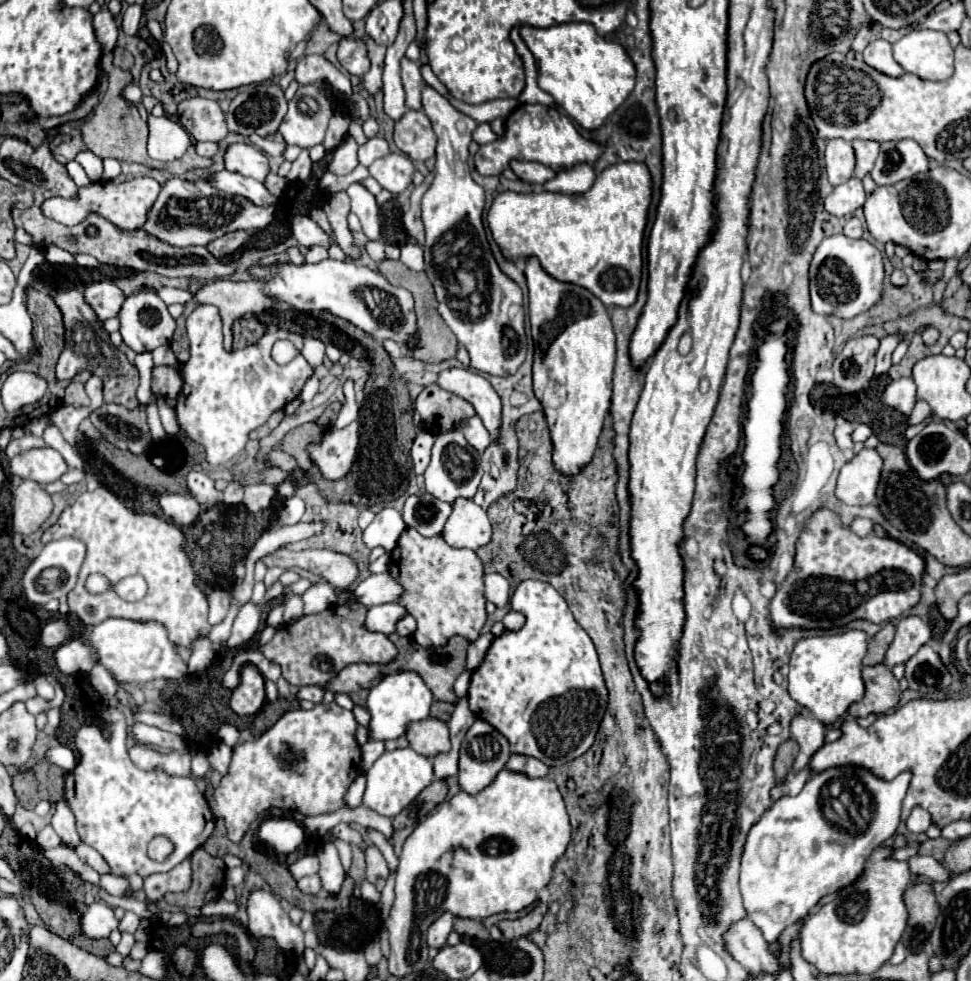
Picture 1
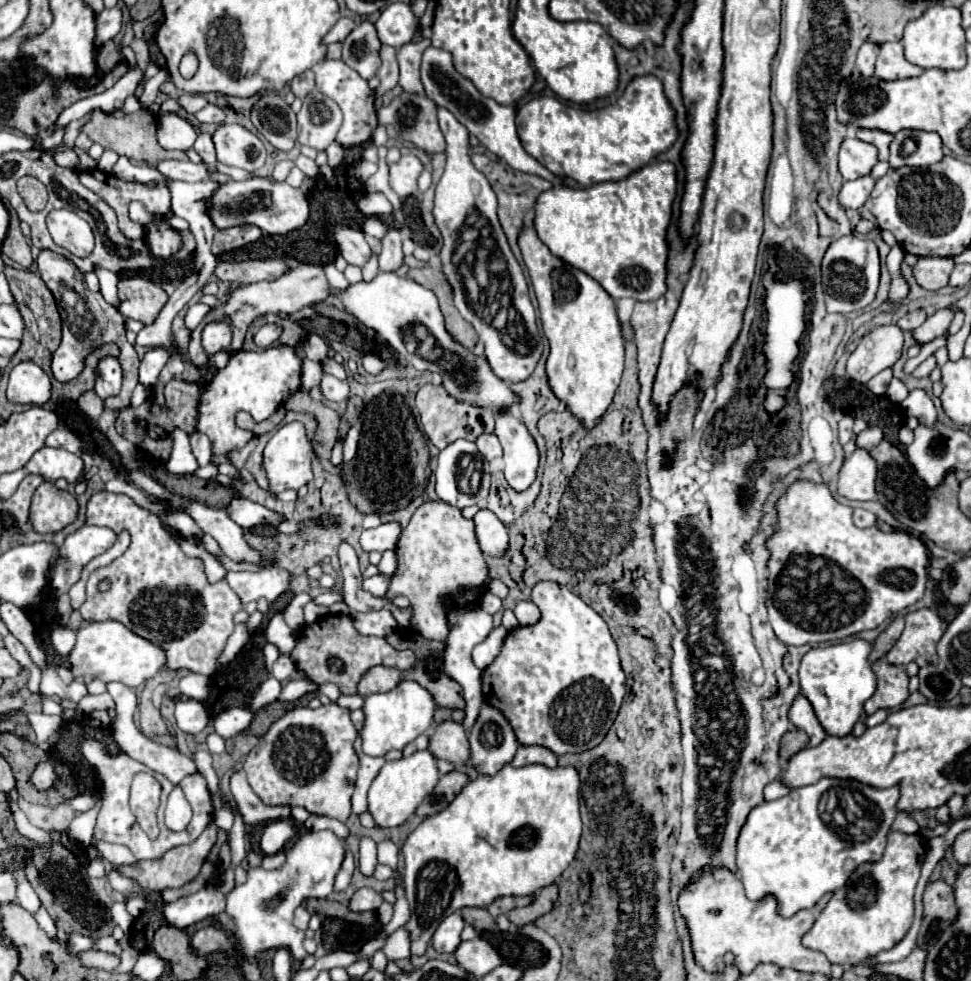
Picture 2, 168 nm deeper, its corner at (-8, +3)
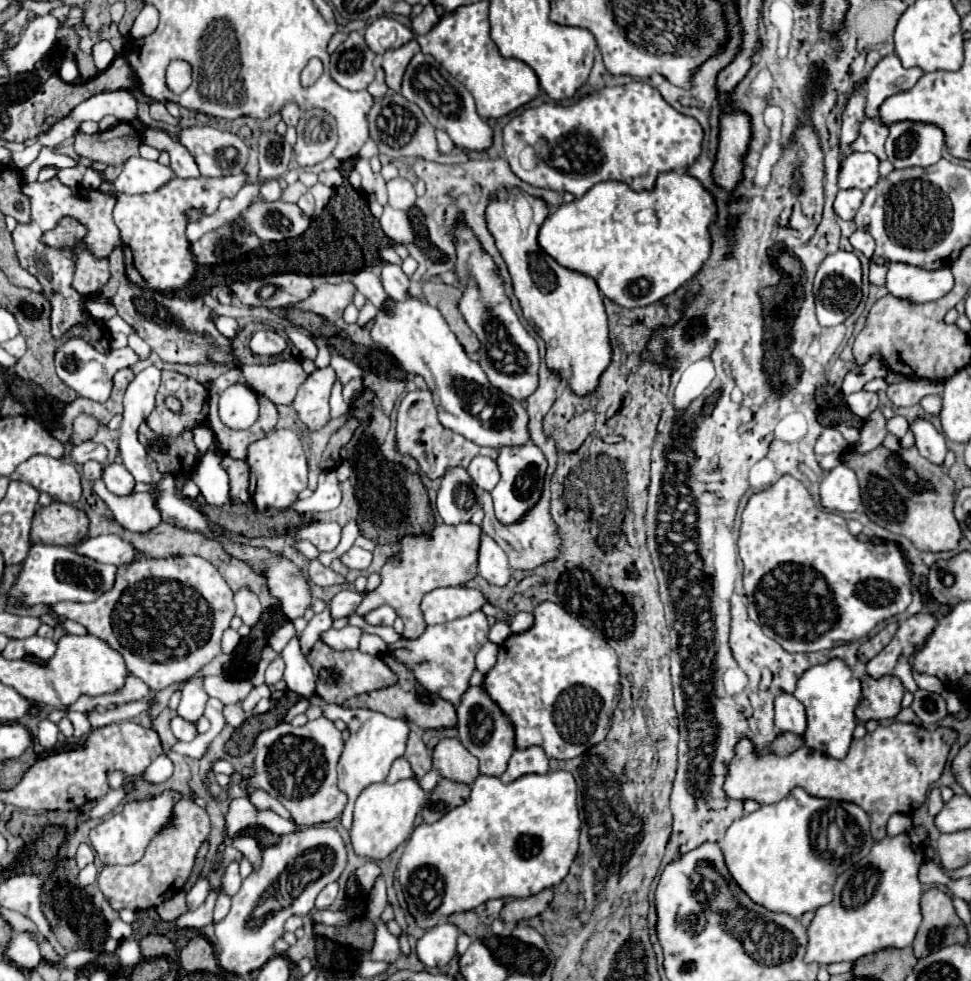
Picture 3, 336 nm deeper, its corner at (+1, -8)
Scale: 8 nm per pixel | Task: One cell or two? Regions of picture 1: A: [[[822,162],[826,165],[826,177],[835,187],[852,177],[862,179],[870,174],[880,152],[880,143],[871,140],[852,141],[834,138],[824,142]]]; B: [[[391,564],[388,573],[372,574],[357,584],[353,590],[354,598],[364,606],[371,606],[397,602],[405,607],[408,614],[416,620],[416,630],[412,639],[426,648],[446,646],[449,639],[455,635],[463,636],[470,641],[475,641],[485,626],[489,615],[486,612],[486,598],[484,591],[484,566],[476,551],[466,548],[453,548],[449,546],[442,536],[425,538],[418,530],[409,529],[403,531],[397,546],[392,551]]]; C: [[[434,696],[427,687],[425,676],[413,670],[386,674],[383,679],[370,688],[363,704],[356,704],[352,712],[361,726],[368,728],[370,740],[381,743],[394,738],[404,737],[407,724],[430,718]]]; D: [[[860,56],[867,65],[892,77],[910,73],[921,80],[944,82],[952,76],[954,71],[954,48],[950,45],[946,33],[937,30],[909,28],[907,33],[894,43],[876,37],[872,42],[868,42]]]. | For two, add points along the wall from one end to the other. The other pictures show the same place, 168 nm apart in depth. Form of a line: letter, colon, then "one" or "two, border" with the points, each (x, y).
A: two, border (852, 141), (851, 147), (855, 160), (853, 166), (854, 176)
B: two, border (388, 573), (404, 588), (404, 593), (399, 602)
C: two, border (364, 704), (370, 718), (368, 729)
D: two, border (892, 43), (892, 57), (905, 72)

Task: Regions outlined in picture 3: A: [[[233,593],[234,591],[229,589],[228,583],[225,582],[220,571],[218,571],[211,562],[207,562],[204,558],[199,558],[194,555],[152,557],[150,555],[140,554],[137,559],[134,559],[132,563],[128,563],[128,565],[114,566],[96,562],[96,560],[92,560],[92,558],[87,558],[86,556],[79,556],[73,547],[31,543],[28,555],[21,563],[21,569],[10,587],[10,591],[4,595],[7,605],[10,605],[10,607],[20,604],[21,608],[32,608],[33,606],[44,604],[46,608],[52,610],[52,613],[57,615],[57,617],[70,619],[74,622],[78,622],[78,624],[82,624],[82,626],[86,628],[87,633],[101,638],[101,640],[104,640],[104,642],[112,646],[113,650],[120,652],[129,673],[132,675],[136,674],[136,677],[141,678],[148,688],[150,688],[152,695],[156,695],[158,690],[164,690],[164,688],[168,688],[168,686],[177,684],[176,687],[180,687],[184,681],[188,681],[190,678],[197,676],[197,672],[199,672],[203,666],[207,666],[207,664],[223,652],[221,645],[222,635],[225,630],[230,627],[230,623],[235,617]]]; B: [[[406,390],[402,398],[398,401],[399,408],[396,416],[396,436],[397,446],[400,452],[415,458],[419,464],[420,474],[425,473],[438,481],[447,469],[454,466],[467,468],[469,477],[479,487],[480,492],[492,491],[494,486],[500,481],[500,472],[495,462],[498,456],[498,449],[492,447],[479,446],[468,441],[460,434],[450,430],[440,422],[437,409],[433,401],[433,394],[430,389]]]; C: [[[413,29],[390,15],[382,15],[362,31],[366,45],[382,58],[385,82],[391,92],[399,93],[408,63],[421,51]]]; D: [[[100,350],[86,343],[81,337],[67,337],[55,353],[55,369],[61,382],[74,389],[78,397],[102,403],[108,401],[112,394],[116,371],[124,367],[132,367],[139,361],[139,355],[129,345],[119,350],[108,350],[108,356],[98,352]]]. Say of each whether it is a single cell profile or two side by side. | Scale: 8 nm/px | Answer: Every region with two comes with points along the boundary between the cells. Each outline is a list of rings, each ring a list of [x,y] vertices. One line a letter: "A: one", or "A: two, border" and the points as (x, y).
A: two, border (117, 566), (112, 586), (103, 591), (94, 600), (62, 600), (49, 608)
B: two, border (494, 461), (487, 455), (478, 454), (467, 467)
C: two, border (414, 39), (405, 42), (399, 47), (389, 49), (382, 57)
D: one

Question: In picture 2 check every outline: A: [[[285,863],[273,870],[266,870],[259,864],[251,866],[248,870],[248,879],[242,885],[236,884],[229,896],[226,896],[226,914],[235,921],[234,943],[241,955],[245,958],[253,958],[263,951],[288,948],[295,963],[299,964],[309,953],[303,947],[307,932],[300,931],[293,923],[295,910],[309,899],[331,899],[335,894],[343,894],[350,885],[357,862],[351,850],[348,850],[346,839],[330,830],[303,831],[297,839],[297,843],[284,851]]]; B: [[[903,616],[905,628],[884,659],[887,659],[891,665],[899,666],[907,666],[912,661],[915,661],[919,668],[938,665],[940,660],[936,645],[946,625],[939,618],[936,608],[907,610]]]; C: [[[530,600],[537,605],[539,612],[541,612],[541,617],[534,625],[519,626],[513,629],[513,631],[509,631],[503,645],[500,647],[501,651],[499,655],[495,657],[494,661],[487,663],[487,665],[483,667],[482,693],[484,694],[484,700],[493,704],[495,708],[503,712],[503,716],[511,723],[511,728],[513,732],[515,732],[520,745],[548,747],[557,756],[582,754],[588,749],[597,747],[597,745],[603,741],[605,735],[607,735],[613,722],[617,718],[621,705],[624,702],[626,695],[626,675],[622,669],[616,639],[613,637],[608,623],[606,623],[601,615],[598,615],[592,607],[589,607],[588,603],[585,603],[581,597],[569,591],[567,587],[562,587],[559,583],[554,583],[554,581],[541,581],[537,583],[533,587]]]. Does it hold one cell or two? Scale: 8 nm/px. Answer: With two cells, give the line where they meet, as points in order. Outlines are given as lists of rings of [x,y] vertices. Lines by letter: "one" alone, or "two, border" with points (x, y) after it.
A: two, border (347, 849), (334, 877), (333, 891), (335, 893)
B: one
C: one

